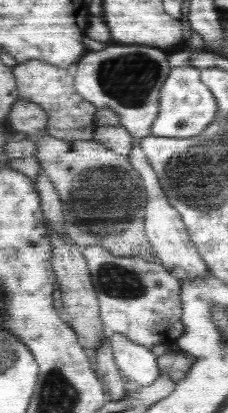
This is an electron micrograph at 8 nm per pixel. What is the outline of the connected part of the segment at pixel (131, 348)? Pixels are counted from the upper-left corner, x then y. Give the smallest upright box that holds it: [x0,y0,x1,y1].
[110,333,159,386]

